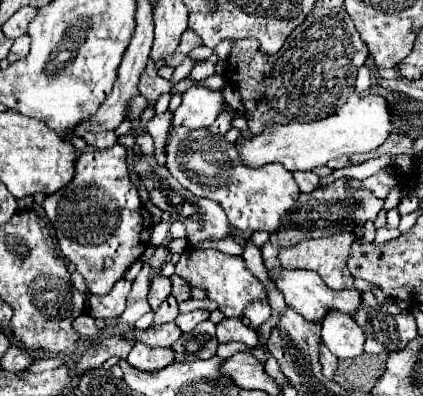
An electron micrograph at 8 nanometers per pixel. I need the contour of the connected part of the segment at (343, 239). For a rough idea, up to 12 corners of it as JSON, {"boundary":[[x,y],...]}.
{"boundary":[[355,234],[281,250],[287,270],[315,270],[331,290],[349,290]]}

